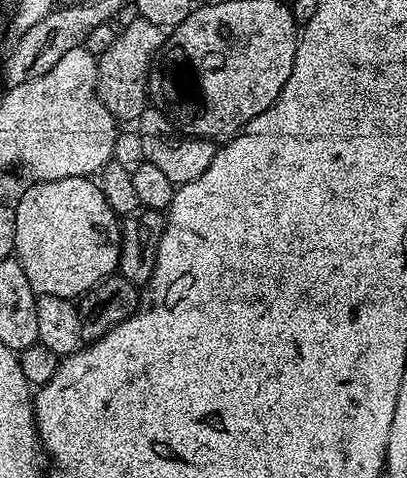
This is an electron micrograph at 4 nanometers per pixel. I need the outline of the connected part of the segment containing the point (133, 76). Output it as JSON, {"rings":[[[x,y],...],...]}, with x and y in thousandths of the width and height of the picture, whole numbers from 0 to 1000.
{"rings":[[[342,33],[327,36],[327,46],[302,65],[287,69],[285,82],[256,109],[241,115],[236,140],[241,142],[241,167],[236,190],[260,218],[260,226],[297,257],[332,257],[349,243],[349,234],[366,228],[364,213],[364,153],[373,146],[373,128],[393,105],[408,71],[391,54],[381,54],[369,42]]]}

